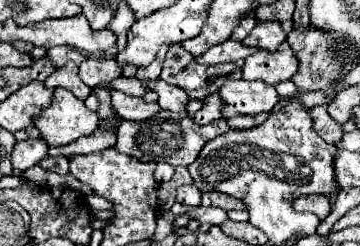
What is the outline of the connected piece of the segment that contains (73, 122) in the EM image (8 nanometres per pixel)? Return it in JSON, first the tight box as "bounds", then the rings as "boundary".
{"bounds":[35,89,99,147],"boundary":[[[55,89],[51,107],[35,119],[35,127],[49,147],[63,147],[83,135],[91,135],[99,127],[99,117],[71,91]]]}

